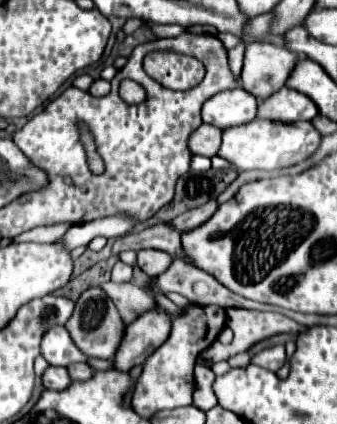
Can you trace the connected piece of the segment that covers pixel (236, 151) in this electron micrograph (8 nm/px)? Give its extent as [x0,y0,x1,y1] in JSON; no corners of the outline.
[217,119,321,171]

